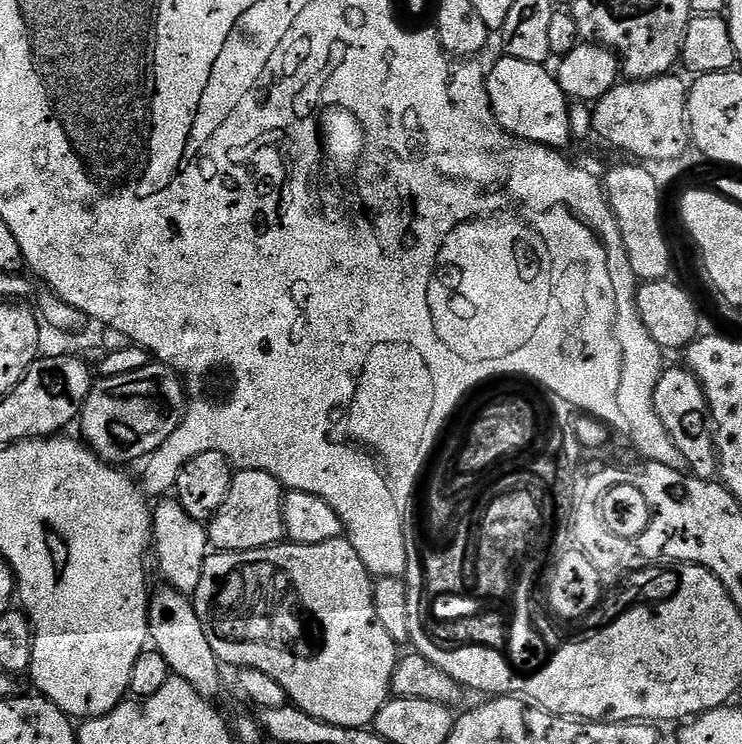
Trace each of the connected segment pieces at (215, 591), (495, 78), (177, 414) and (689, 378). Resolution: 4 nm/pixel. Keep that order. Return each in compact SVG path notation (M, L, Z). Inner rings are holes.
M346 538L318 542L314 546L281 542L270 548L246 550L245 552L213 551L208 561L202 566L202 582L198 582L194 603L198 622L202 622L202 630L206 630L206 638L214 654L220 659L221 665L233 664L233 669L236 670L242 668L262 670L262 674L266 674L275 684L282 686L282 690L286 690L289 701L306 714L310 714L310 718L330 722L334 726L366 728L375 721L378 710L382 710L382 706L392 696L394 666L398 659L398 645L394 642L394 638L390 638L390 634L386 634L382 622L378 622L378 613L374 610L373 583L373 577L369 576L362 558L358 558L358 550L354 550L354 546Z
M501 55L500 61L486 72L488 82L488 97L492 113L496 115L496 123L501 124L511 136L518 137L519 140L529 140L535 144L544 144L547 148L557 150L567 149L568 143L573 143L572 127L570 126L570 114L568 105L570 103L564 91L560 88L560 83L555 75L542 64L534 62L522 62L522 58L510 58Z
M149 362L142 370L134 370L130 374L118 374L97 379L93 383L90 394L86 398L84 408L80 411L78 421L79 435L83 443L87 444L100 459L113 466L128 466L135 460L143 461L174 434L184 415L186 407L186 393L179 376L172 369L159 362Z
M665 367L654 390L654 410L662 418L662 426L670 434L674 446L682 450L687 471L699 480L715 481L720 471L720 460L716 457L716 433L712 423L712 411L704 393L704 387L687 367Z

